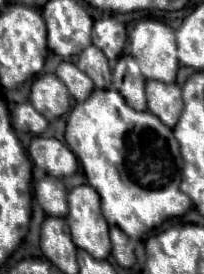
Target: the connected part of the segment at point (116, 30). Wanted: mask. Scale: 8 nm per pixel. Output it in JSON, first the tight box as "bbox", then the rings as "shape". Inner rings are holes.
{"bbox":[91,16,127,66],"shape":[[[107,16],[107,18],[101,18],[95,22],[91,38],[93,38],[93,46],[103,50],[103,54],[109,58],[109,62],[113,66],[117,62],[119,54],[123,52],[123,46],[127,40],[127,30],[125,30],[123,22],[119,22],[113,16]]]}

